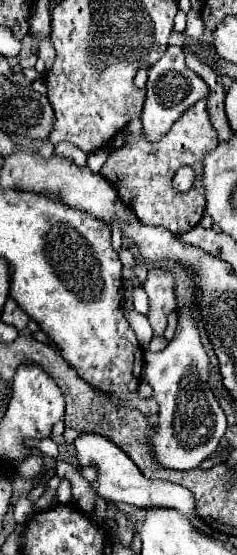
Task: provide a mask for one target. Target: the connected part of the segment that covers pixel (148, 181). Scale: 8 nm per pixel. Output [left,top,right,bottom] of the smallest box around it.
[100,101,218,235]

